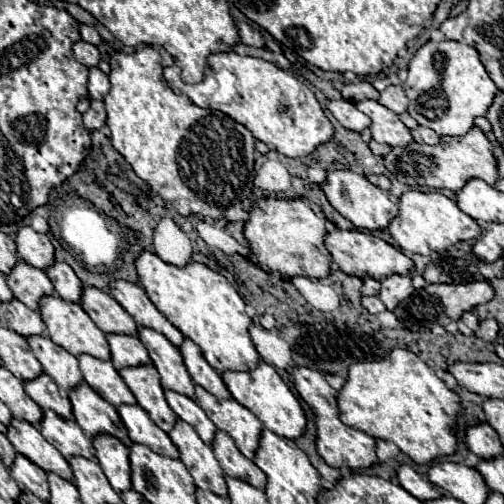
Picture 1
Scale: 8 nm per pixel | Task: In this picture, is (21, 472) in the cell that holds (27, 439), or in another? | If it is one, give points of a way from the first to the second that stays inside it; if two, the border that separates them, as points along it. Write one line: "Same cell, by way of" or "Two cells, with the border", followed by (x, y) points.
Two cells, with the border (17, 454), (28, 457), (32, 463), (35, 463), (47, 472)

